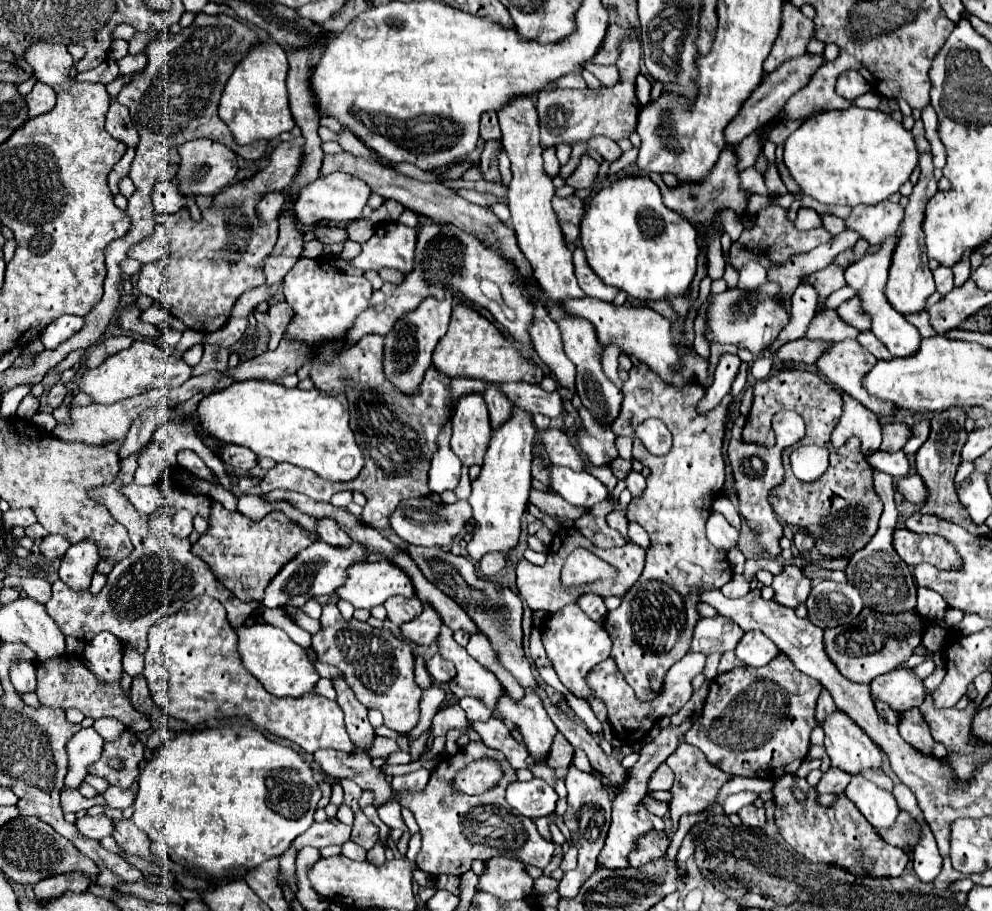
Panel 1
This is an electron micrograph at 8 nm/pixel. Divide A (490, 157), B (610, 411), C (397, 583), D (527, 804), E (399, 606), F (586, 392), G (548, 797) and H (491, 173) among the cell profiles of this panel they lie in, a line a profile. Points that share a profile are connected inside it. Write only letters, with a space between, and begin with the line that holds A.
A H
B F
C
D G
E

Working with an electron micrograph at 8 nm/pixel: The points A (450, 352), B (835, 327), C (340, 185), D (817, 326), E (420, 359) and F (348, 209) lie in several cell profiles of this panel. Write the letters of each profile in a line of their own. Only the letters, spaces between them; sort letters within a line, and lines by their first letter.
A
B D
C F
E

